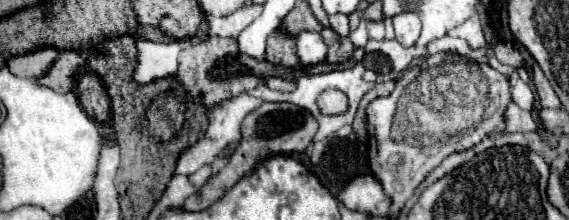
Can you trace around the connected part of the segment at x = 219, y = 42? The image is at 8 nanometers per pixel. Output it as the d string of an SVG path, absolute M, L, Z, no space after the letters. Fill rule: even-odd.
M210 36L202 42L196 42L194 46L186 48L180 52L180 66L178 66L178 80L184 84L184 88L192 94L192 98L196 102L200 102L206 108L212 108L214 104L238 96L242 92L248 92L252 88L256 88L262 78L254 76L254 74L236 74L236 78L212 78L212 70L216 68L216 62L220 62L220 58L224 58L224 54L238 54L238 44L234 38L218 38L218 36Z

